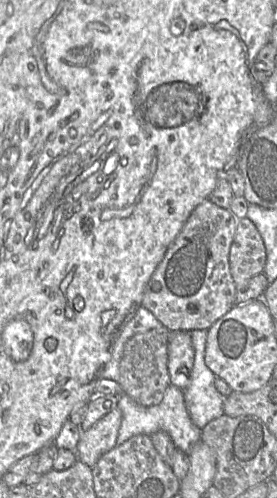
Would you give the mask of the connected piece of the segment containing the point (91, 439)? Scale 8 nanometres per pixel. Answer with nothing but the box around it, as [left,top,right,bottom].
[75,408,122,468]

